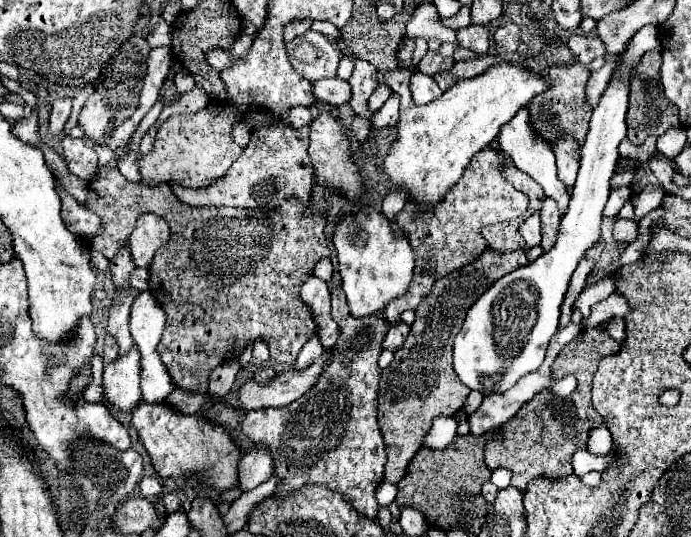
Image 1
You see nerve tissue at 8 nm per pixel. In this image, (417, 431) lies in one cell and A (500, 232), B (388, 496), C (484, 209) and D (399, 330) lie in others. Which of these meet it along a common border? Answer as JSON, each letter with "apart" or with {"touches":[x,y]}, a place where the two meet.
{"A":{"touches":[504,252]},"B":{"touches":[389,482]},"C":{"touches":[446,274]},"D":{"touches":[405,340]}}

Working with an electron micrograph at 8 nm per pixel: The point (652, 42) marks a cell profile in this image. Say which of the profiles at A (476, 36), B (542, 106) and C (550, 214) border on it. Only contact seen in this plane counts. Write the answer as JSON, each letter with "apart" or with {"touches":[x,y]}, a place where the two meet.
{"A":"apart","B":{"touches":[588,126]},"C":{"touches":[555,235]}}

